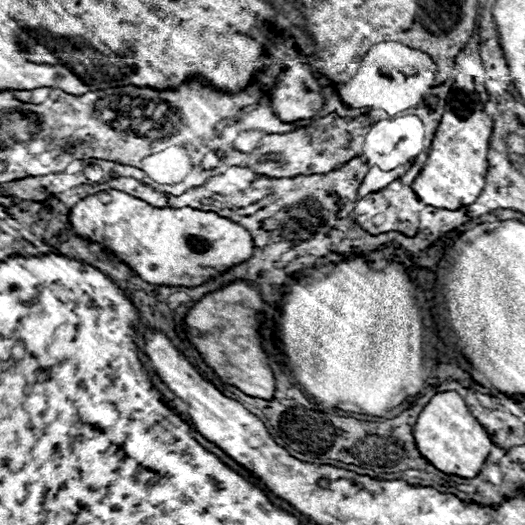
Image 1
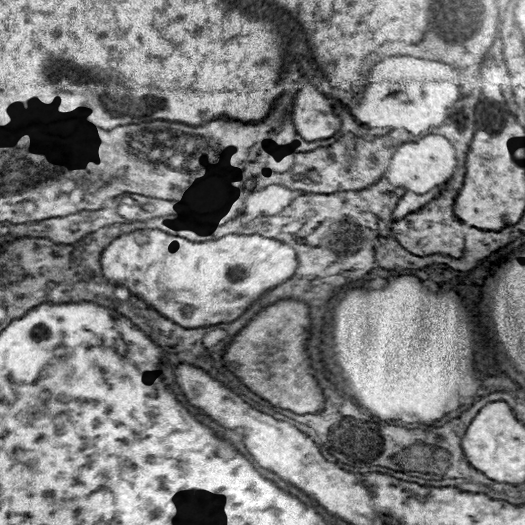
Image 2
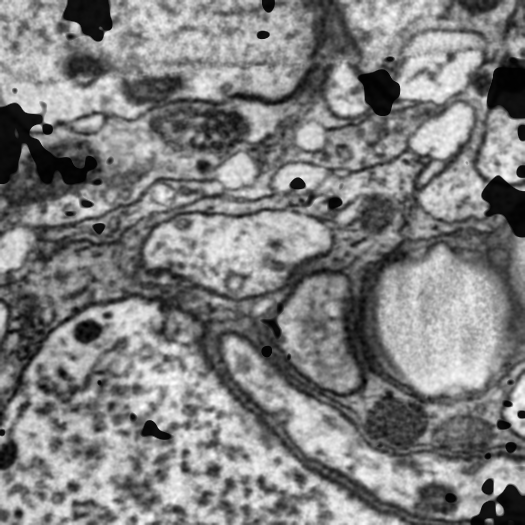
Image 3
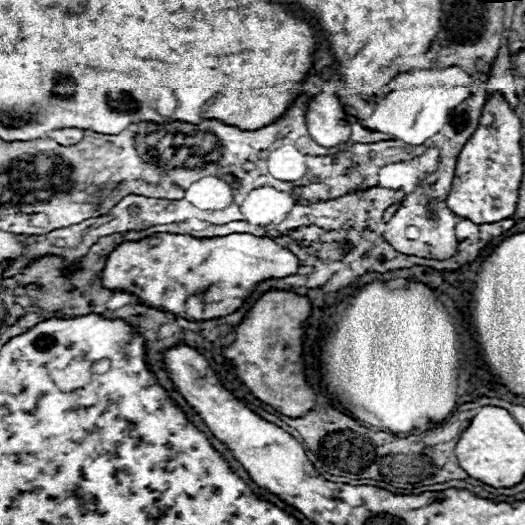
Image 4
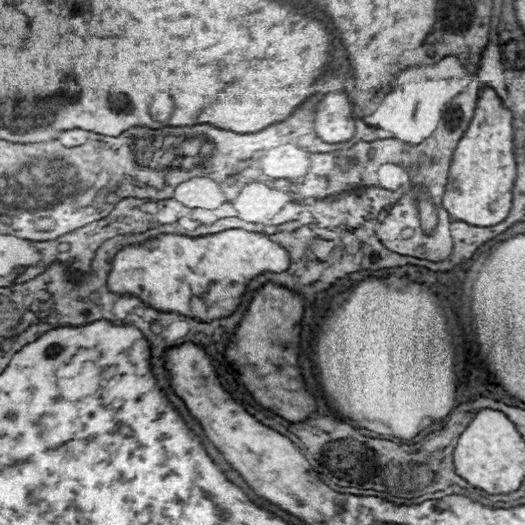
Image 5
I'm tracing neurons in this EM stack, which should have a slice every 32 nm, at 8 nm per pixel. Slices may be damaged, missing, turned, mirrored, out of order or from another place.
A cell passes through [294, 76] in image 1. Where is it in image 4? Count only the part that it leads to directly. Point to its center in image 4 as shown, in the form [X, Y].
[327, 124]

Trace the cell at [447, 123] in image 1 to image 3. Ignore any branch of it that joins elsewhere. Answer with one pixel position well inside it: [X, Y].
[516, 147]

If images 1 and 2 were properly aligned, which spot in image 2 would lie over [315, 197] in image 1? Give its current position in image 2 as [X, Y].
[353, 214]

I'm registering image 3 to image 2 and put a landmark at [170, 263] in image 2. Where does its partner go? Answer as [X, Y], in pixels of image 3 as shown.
[213, 239]

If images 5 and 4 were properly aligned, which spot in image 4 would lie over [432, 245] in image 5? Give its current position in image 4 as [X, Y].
[438, 244]

